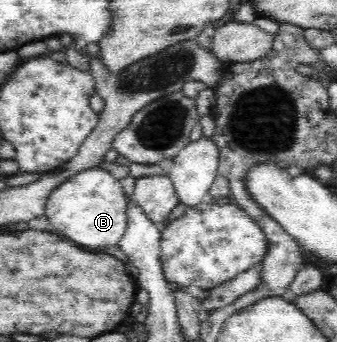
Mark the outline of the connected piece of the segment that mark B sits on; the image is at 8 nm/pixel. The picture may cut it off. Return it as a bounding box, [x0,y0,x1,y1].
[44,168,128,250]

